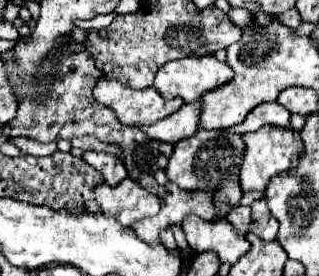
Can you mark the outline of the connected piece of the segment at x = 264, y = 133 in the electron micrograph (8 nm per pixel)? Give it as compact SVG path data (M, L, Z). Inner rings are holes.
M266 125L254 133L244 133L244 141L246 141L246 151L244 151L242 167L240 167L240 187L244 193L248 191L264 193L272 175L288 171L292 165L292 157L298 157L302 151L300 135L294 133L290 127Z

